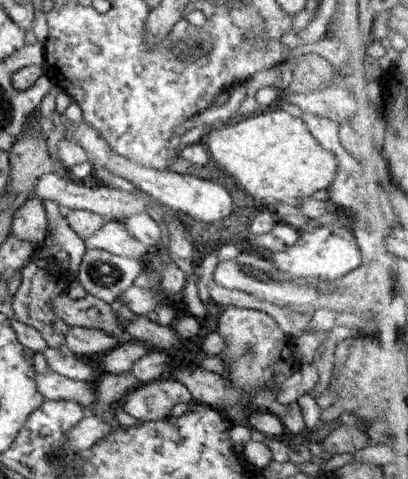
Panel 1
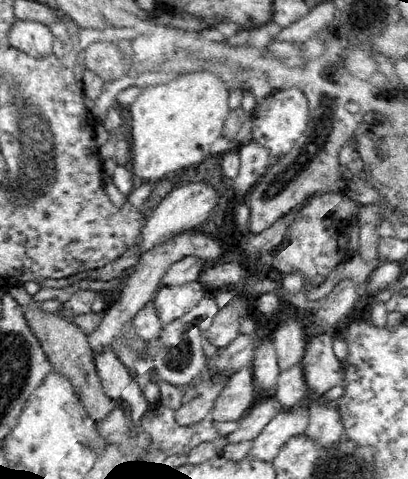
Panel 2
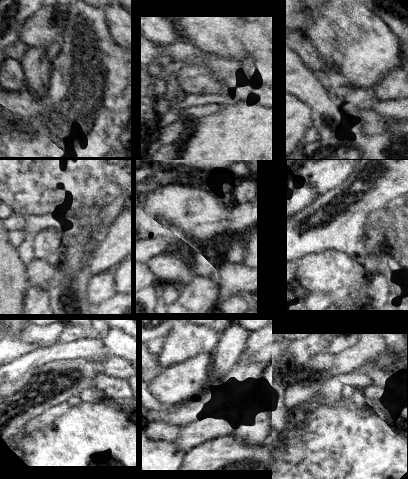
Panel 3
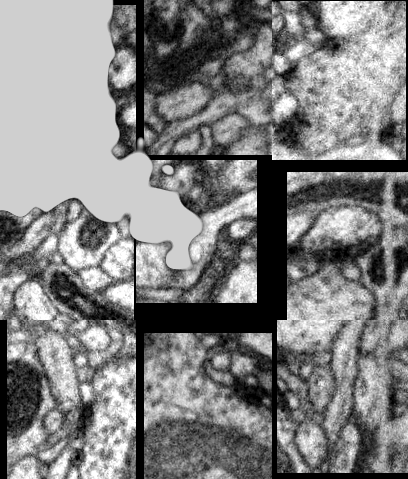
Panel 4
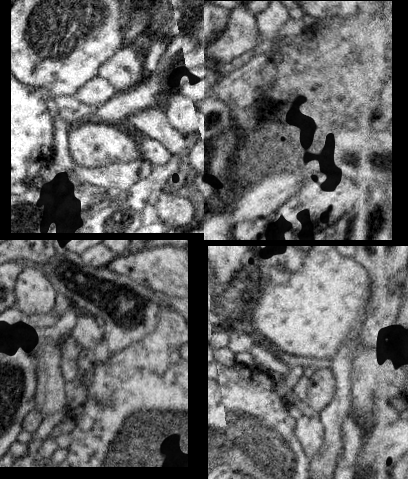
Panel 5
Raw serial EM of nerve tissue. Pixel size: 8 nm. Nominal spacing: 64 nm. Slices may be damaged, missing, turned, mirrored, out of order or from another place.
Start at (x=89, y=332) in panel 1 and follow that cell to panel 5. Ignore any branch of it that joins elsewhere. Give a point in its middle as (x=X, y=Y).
(x=94, y=145)

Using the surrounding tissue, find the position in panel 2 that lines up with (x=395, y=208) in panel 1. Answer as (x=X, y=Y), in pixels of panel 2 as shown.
(x=272, y=45)

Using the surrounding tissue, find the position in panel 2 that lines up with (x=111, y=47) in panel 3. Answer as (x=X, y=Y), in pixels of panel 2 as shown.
(x=34, y=73)

